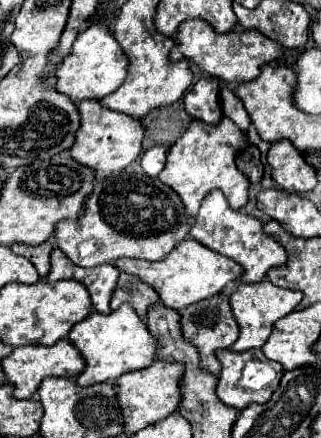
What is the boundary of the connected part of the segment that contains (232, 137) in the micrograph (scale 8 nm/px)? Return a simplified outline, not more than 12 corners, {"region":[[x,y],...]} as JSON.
{"region":[[228,117],[194,119],[170,147],[158,179],[188,217],[220,189],[232,209],[250,181],[236,155],[248,145]]}

